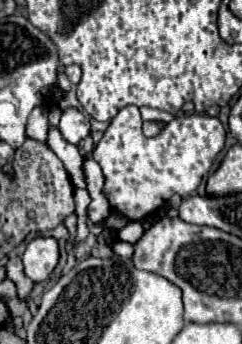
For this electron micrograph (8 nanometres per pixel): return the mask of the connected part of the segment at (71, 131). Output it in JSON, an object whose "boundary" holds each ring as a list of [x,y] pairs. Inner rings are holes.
{"boundary":[[[66,109],[66,111],[62,111],[58,129],[60,129],[62,137],[68,143],[78,145],[84,137],[88,137],[88,133],[90,133],[90,121],[88,121],[88,117],[82,111],[78,111],[78,109]]]}

